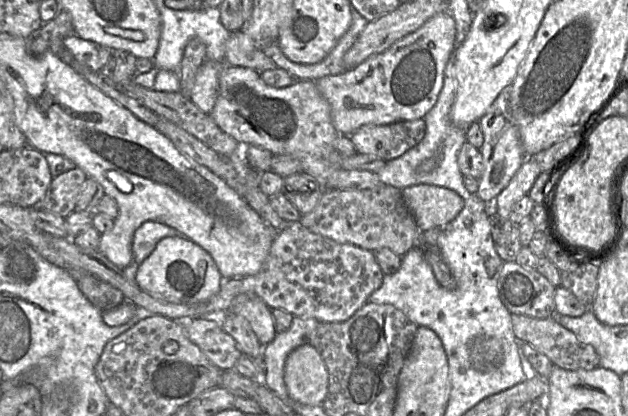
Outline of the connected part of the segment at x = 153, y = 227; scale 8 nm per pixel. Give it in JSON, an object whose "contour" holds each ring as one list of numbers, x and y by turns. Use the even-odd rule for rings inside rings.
{"contour":[[156,221,142,223,134,232,132,239,132,263,123,269,125,277,136,283,136,273,141,263,152,253,157,243,165,237,183,236,178,230]]}

